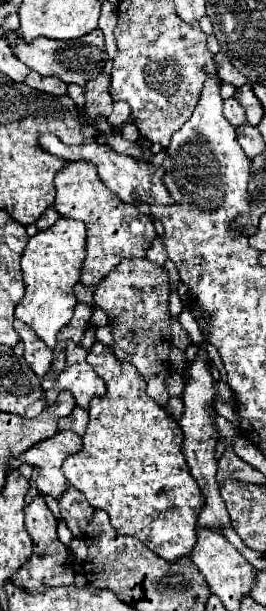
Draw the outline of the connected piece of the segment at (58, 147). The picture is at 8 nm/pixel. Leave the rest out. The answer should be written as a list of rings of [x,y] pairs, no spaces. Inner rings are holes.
[[[42,135],[40,137],[40,147],[50,153],[56,155],[64,161],[90,161],[98,167],[98,175],[102,179],[102,183],[114,193],[118,195],[124,203],[132,203],[134,195],[140,197],[146,203],[160,203],[160,205],[170,205],[172,197],[168,195],[168,191],[164,189],[162,183],[162,175],[164,175],[164,167],[156,167],[148,161],[138,161],[130,155],[122,155],[116,153],[110,145],[100,145],[100,143],[88,143],[88,145],[64,145],[56,135]]]

